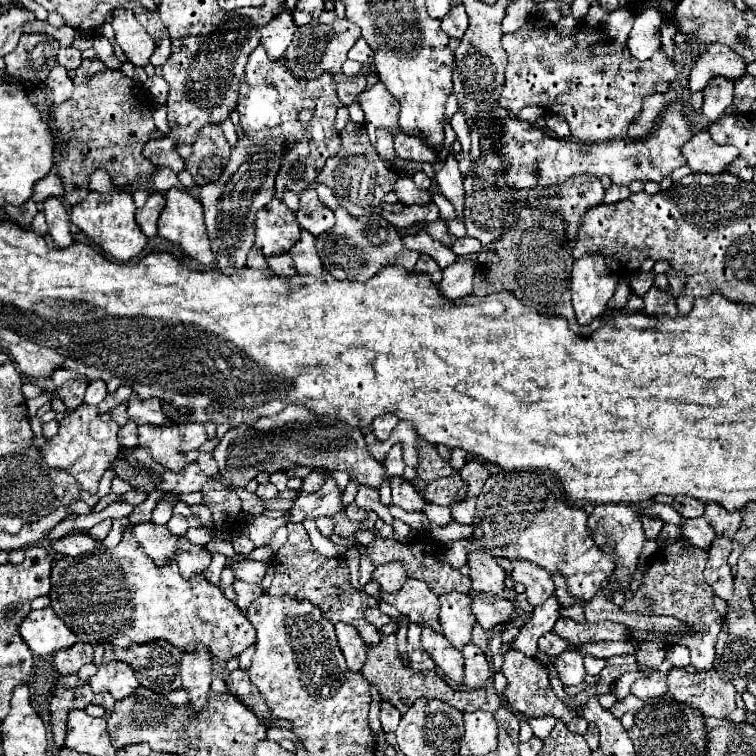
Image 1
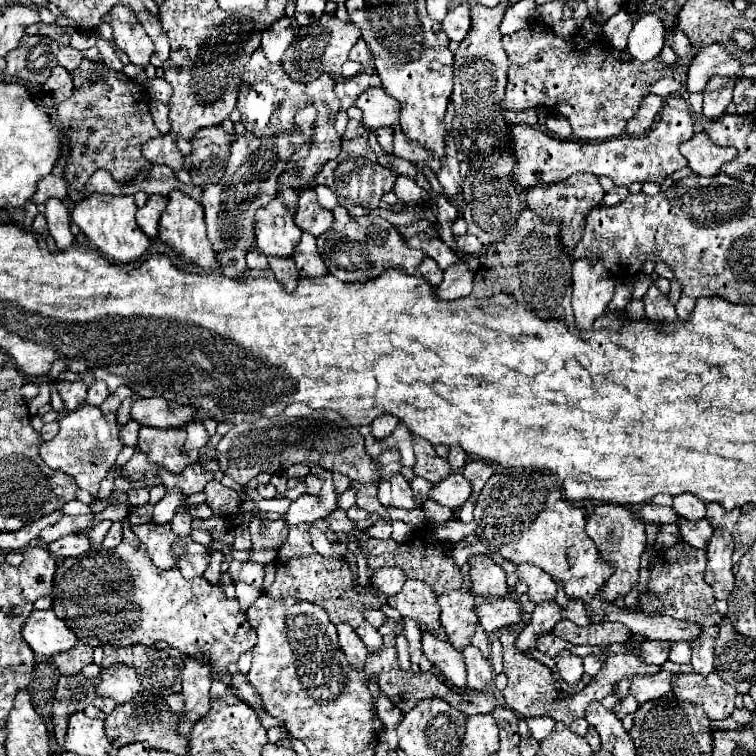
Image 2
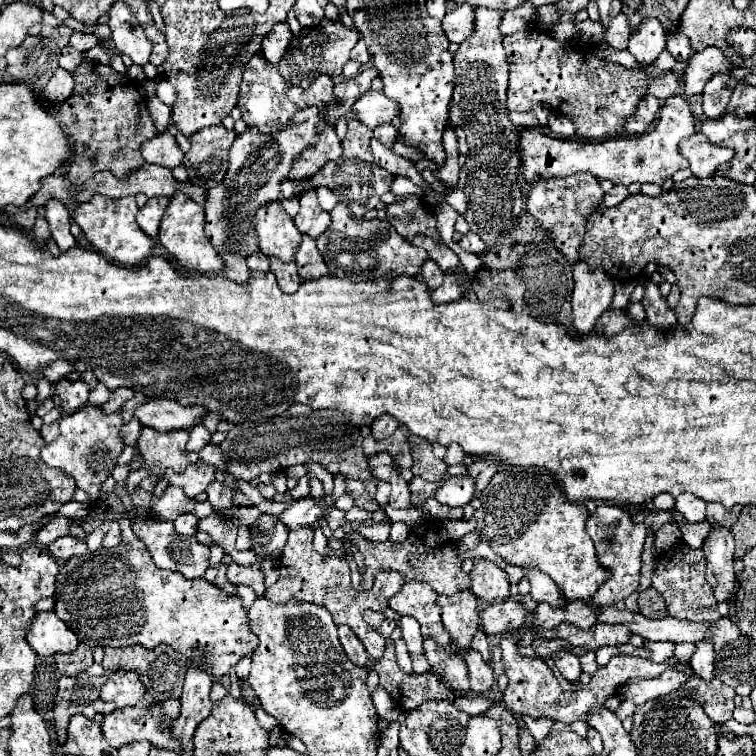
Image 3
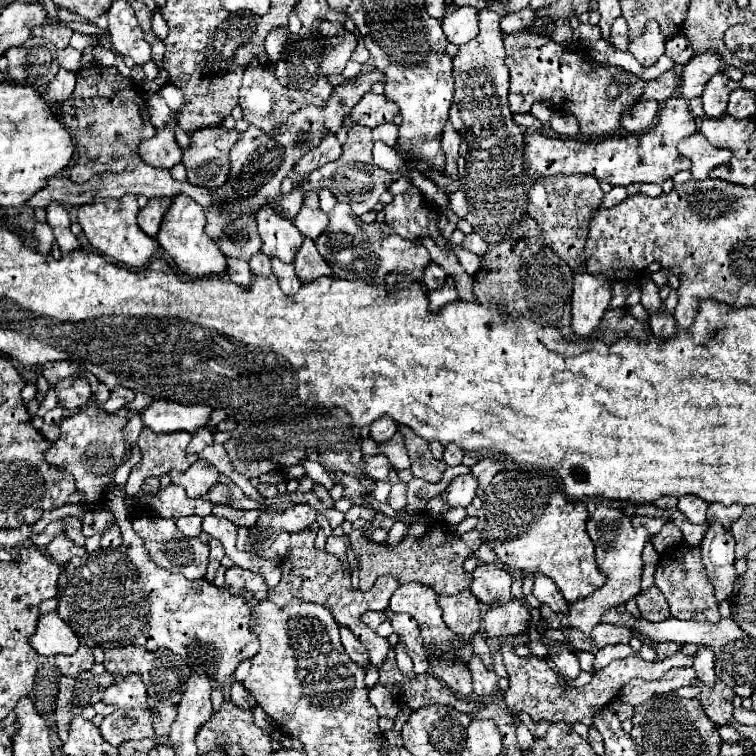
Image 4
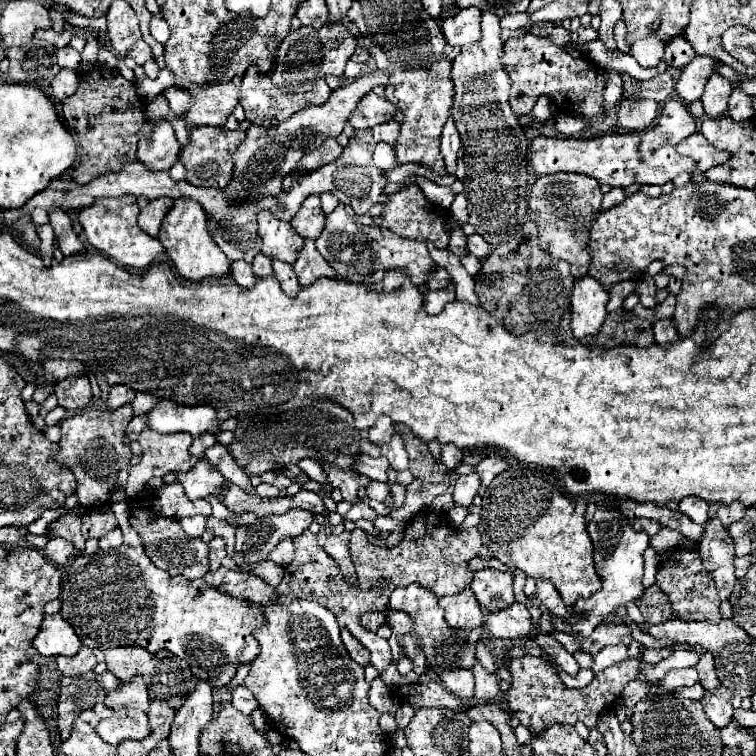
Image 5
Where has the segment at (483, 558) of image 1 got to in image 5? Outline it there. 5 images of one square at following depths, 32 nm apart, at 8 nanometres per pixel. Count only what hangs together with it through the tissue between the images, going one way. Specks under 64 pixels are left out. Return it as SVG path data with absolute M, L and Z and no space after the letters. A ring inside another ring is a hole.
M482 568L474 572L474 580L470 584L478 604L486 608L488 612L506 608L508 604L514 602L514 592L512 592L512 582L514 574L506 574L494 568Z

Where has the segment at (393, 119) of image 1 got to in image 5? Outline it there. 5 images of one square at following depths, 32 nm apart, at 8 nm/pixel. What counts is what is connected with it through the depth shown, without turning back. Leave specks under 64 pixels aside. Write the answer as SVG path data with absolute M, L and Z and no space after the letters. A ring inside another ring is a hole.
M368 92L354 108L354 112L350 116L350 124L354 128L374 128L376 124L384 124L384 122L392 120L394 110L398 110L396 104L388 102L386 98L376 96L374 92Z

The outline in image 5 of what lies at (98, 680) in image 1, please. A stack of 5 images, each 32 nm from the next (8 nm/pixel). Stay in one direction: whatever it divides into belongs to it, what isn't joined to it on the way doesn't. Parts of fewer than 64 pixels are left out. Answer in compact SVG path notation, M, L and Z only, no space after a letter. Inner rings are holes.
M134 676L130 682L120 684L116 690L108 692L104 704L110 708L148 708L148 692L144 680Z

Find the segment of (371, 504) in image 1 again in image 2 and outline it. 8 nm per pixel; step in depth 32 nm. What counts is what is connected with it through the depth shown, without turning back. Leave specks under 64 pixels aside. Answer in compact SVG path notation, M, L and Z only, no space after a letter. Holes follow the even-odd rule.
M354 484L356 486L356 504L360 508L364 508L366 512L376 512L382 520L390 522L390 516L388 516L388 510L378 502L378 490L376 486L372 484Z

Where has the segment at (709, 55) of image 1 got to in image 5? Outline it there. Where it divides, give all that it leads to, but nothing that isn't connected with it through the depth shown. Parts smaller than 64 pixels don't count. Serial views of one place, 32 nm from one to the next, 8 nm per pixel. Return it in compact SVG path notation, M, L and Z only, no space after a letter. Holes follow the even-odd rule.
M696 56L690 64L682 68L682 74L676 82L676 96L686 102L698 100L702 96L704 84L708 82L710 74L716 72L718 64L720 62L710 56Z

